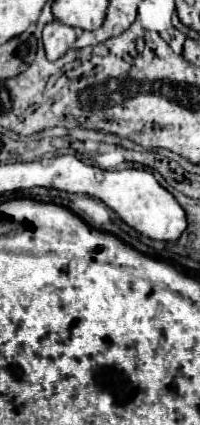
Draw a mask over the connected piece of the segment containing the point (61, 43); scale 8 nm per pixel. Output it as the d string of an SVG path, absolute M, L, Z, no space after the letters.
M52 21L42 31L42 43L46 49L46 57L50 61L56 61L58 57L64 57L66 51L74 47L76 31L60 21Z

